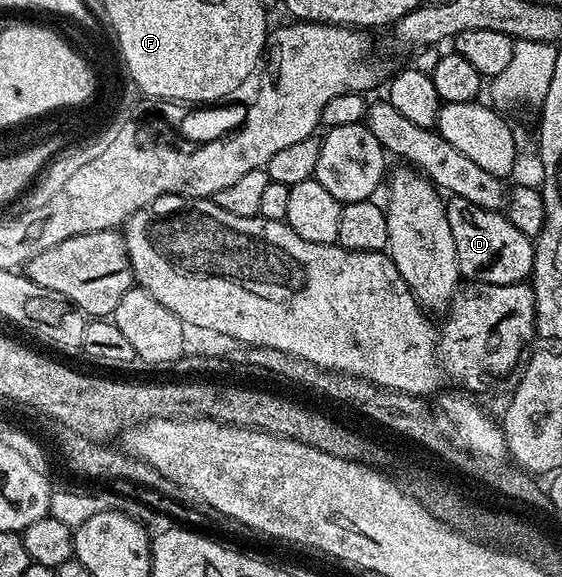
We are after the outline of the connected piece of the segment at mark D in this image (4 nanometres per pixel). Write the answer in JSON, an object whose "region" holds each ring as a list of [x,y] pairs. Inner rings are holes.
{"region":[[[451,196],[446,201],[445,207],[449,218],[449,230],[453,230],[453,246],[457,250],[460,277],[467,279],[468,276],[471,279],[468,281],[475,284],[492,284],[493,286],[518,284],[530,277],[535,248],[532,237],[517,230],[517,226],[513,226],[513,222],[509,222],[502,211],[491,212],[488,208],[477,206],[460,196]]]}

